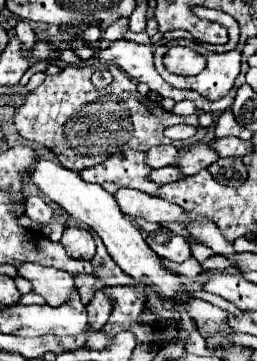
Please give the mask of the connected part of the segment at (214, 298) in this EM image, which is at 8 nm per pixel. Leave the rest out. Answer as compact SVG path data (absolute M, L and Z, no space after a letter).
M203 290L198 292L191 292L191 295L193 295L193 297L197 297L210 302L232 315L237 315L240 311L233 303L223 299L218 295L211 294Z

